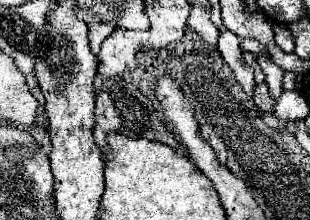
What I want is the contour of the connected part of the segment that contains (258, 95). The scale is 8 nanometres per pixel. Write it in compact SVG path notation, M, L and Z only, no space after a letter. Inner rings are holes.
M265 83L255 87L255 97L253 97L253 101L257 103L257 107L263 107L263 109L267 109L267 111L271 111L271 107L275 105L275 99L271 99Z

